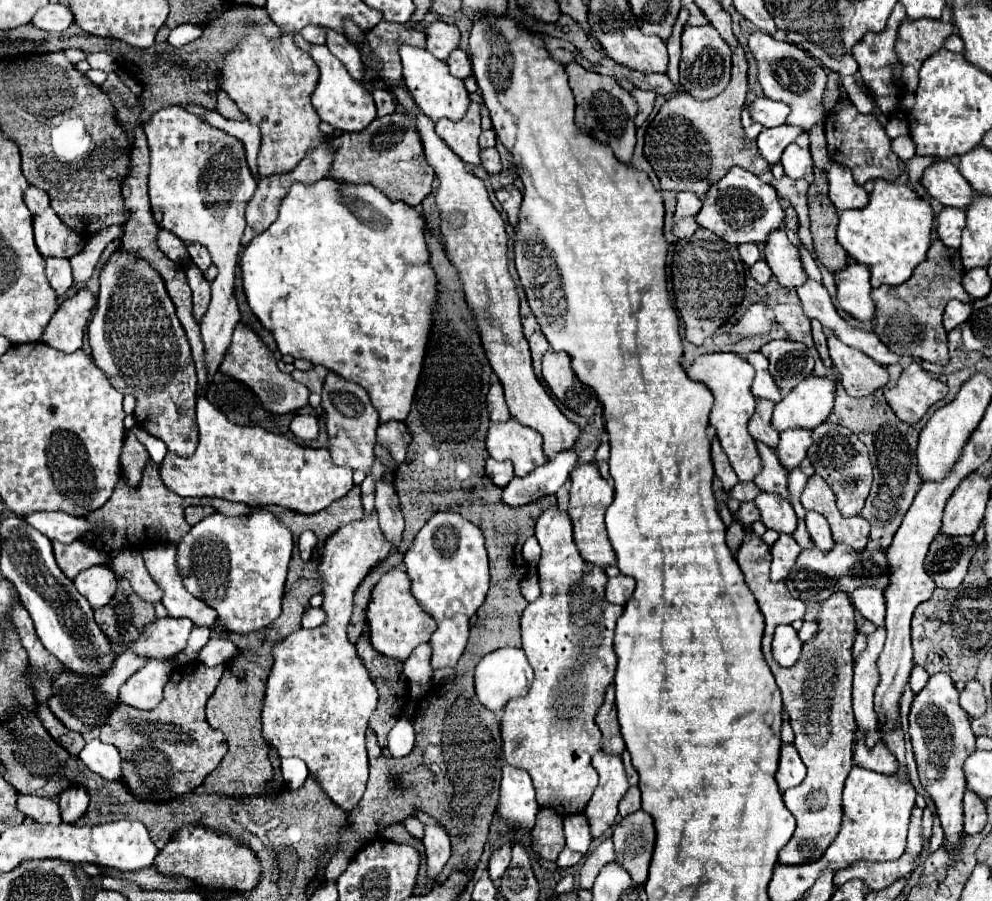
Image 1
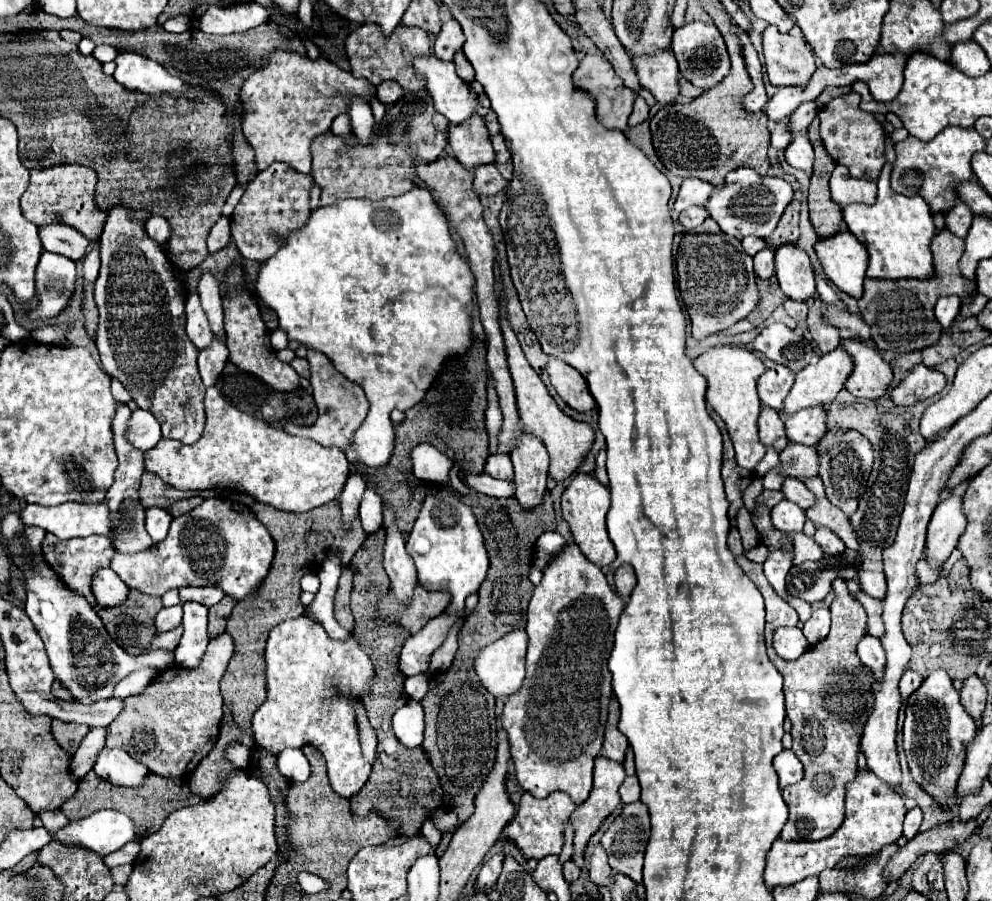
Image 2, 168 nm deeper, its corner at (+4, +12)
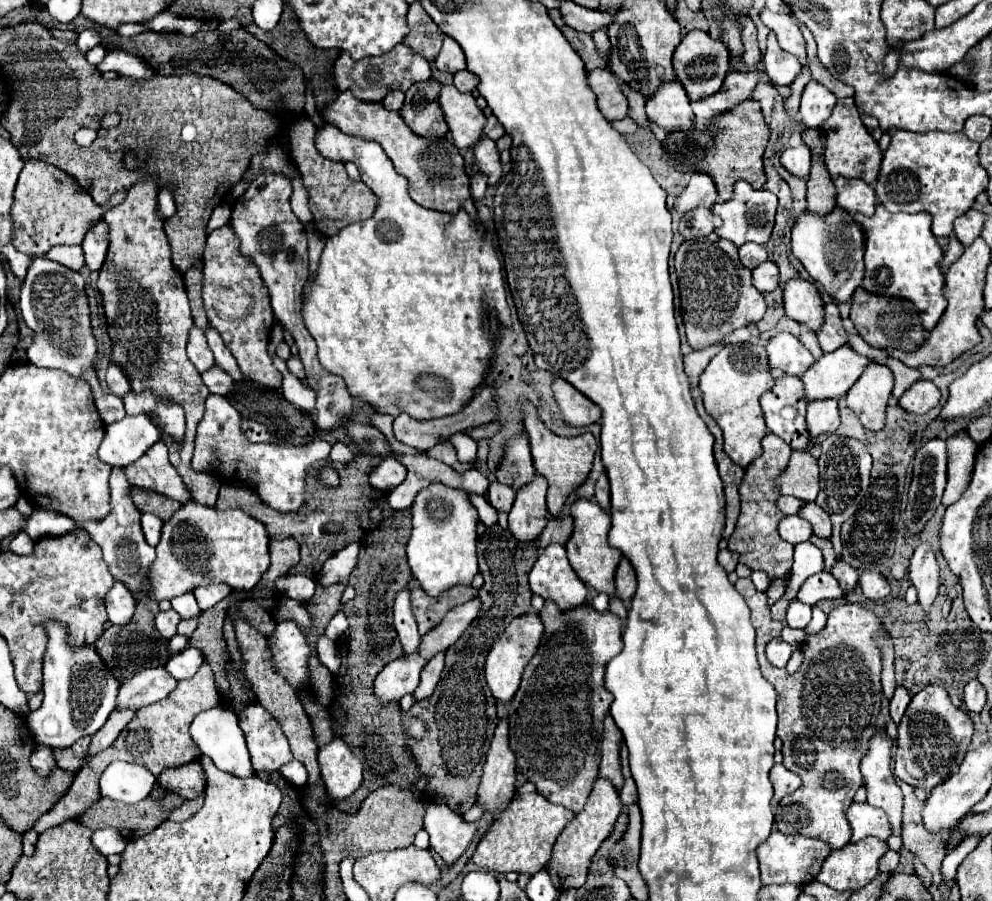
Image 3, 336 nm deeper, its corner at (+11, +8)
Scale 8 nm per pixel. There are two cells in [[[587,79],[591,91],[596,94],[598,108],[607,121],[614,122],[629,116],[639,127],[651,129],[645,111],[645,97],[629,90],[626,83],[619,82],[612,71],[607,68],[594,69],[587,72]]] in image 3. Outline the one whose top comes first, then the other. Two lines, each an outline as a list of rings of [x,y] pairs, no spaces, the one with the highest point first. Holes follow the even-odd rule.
[[[607,68],[594,69],[587,72],[587,79],[591,91],[596,94],[598,108],[607,121],[614,122],[628,116],[628,99],[612,71]]]
[[[620,82],[622,91],[626,95],[629,104],[628,116],[639,125],[639,127],[650,130],[650,123],[648,116],[646,116],[645,105],[647,100],[642,97],[641,94],[637,94],[637,91],[629,90],[626,83]]]

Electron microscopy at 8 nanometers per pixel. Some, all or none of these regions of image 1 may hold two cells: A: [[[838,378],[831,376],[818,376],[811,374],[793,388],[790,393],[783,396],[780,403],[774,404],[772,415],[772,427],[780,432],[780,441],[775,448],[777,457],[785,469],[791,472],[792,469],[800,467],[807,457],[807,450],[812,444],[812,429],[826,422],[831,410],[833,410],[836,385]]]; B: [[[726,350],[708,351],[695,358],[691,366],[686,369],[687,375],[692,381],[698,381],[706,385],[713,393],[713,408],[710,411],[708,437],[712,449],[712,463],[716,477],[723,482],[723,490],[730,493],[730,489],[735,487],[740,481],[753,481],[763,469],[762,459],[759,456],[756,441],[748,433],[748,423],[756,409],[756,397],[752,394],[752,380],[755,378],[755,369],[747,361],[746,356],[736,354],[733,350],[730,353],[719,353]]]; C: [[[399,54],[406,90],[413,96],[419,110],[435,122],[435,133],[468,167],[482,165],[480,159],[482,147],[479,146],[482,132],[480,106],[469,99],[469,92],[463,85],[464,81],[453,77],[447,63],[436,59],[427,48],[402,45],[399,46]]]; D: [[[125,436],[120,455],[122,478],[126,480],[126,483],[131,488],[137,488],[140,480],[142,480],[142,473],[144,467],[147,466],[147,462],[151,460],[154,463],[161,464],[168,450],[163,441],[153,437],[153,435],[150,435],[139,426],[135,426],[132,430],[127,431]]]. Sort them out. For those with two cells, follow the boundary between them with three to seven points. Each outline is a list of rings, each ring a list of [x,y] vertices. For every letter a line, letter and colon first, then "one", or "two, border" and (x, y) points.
A: two, border (811, 429), (808, 427), (789, 427), (780, 432)
B: two, border (710, 426), (715, 430), (721, 448), (728, 458), (730, 467), (740, 480)
C: two, border (471, 101), (466, 112), (456, 121), (449, 118), (441, 118), (435, 122)
D: two, border (132, 430), (142, 445), (150, 459)

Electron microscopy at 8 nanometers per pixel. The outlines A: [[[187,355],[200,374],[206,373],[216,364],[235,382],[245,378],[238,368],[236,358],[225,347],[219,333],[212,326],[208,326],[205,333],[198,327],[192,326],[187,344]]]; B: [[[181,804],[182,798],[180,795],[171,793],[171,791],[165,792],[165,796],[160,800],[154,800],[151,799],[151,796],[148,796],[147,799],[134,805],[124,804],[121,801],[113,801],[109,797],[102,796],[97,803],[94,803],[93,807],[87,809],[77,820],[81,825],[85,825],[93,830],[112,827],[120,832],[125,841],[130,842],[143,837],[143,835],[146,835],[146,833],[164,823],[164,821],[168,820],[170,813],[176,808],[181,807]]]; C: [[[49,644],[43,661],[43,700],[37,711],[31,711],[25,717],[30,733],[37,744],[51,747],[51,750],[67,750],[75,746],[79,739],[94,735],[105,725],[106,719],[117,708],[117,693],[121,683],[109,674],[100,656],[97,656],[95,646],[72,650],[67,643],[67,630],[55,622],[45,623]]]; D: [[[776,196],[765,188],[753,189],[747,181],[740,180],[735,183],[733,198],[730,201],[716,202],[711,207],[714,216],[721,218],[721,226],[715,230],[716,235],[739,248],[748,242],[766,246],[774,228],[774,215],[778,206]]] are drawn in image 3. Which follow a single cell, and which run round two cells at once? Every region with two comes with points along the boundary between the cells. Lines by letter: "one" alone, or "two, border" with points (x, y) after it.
A: two, border (205, 333), (206, 342), (215, 363)
B: one
C: one
D: one

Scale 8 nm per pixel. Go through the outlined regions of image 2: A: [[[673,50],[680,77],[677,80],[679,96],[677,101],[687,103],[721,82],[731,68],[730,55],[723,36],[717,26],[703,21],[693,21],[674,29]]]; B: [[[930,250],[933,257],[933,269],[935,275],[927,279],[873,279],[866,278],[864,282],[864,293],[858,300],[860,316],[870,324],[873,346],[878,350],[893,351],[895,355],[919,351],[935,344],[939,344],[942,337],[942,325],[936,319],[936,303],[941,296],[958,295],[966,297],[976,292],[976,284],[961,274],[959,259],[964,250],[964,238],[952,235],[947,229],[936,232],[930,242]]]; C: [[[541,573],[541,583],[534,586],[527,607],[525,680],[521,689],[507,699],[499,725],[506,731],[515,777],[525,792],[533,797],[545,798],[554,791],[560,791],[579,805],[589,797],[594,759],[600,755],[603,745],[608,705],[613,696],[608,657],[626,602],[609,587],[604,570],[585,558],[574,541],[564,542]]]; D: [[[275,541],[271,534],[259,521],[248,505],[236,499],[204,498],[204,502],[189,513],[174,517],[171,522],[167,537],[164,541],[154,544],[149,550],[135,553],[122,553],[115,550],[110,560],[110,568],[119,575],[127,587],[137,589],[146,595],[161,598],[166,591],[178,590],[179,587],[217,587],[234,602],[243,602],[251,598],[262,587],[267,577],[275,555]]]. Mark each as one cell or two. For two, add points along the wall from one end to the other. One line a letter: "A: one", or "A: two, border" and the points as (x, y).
A: two, border (680, 77), (682, 76), (702, 91)
B: one
C: one
D: one

